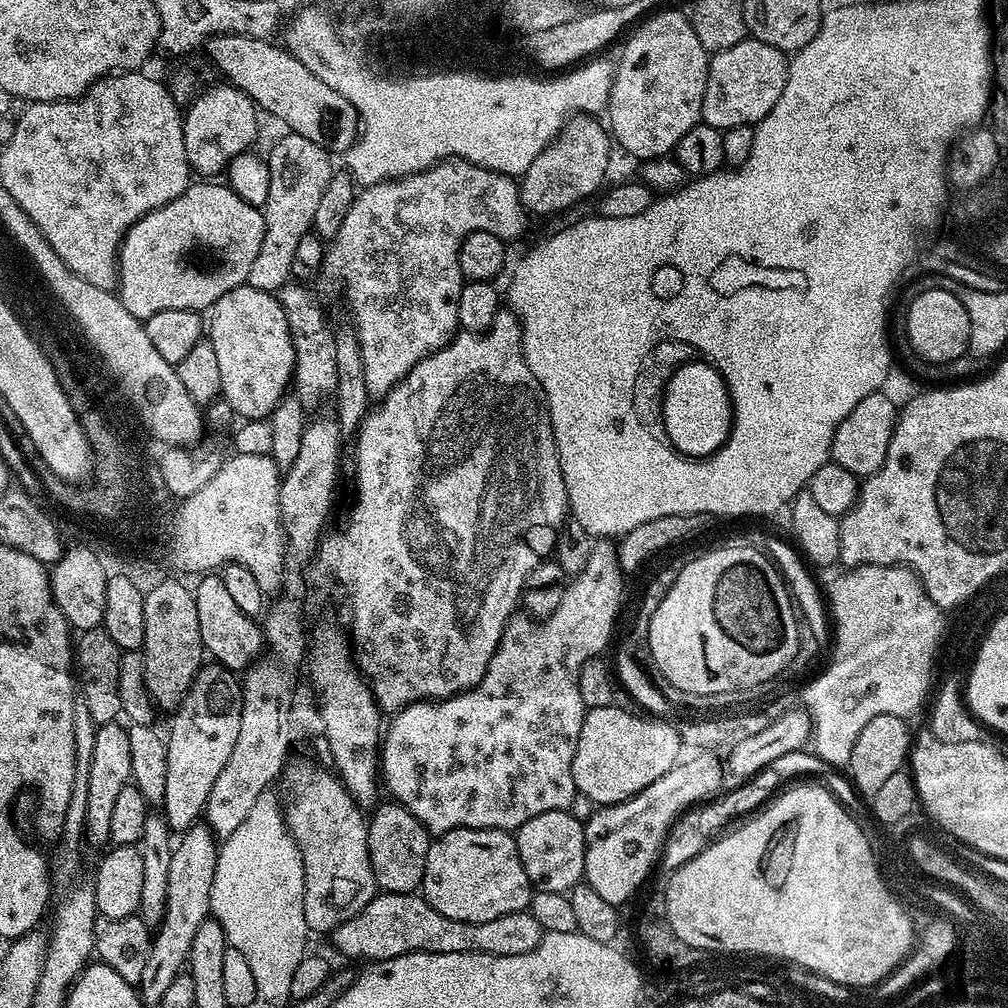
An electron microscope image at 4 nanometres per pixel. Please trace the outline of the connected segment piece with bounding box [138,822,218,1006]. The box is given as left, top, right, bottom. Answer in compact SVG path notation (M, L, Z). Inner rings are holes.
M197 822L185 832L179 833L175 841L170 872L167 875L165 912L159 927L155 929L150 950L150 962L146 962L146 971L138 985L141 1000L145 1005L159 1005L162 993L170 987L170 982L182 971L185 971L190 954L190 946L194 942L194 934L204 920L209 919L210 886L214 886L214 866L218 841L212 835L207 823Z

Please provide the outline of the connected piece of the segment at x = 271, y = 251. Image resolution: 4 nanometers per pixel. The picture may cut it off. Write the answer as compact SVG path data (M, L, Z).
M293 132L284 134L284 137L273 146L272 153L266 156L270 190L262 206L264 213L262 246L258 246L258 258L254 258L254 266L250 266L250 274L246 281L250 287L276 294L293 279L291 266L297 253L298 242L302 241L304 234L312 231L318 202L322 199L322 193L334 173L331 159L333 160L333 157L328 149L318 146L318 142L310 142L310 138L302 138Z

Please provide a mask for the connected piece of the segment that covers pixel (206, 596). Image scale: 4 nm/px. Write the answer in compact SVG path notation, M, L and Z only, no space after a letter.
M204 574L194 584L192 597L198 606L198 630L202 634L204 651L215 663L237 674L243 673L260 659L265 651L261 625L242 610L238 610L231 594L226 591L219 574Z

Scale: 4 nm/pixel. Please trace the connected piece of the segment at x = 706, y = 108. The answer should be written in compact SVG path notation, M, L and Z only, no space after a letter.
M745 38L730 50L715 53L708 62L706 94L702 98L703 123L721 130L760 123L786 86L789 57L782 50L761 40Z

